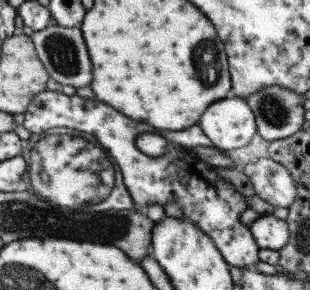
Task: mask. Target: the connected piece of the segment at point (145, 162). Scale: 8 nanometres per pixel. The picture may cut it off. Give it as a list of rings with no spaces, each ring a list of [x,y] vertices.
[[[49,90],[43,93],[38,93],[35,96],[27,110],[24,112],[23,126],[34,134],[34,138],[44,135],[44,131],[54,129],[54,127],[70,127],[70,129],[78,129],[84,133],[94,135],[100,143],[100,148],[116,161],[118,167],[122,167],[122,177],[124,185],[128,188],[130,195],[133,197],[135,209],[141,212],[146,211],[151,203],[159,203],[165,207],[167,201],[178,201],[182,205],[183,215],[188,219],[196,222],[196,225],[202,233],[206,233],[216,247],[221,251],[223,258],[230,266],[237,268],[253,269],[254,265],[259,262],[260,248],[254,240],[248,225],[244,225],[240,219],[240,213],[247,209],[247,203],[244,197],[238,190],[233,188],[228,182],[222,180],[216,174],[214,167],[208,162],[204,162],[196,156],[192,147],[182,147],[180,145],[172,145],[167,142],[167,150],[158,157],[150,157],[142,153],[136,147],[136,138],[141,133],[158,134],[158,129],[152,129],[152,125],[144,125],[138,121],[132,121],[130,117],[116,113],[116,109],[112,109],[109,105],[104,104],[96,99],[82,99],[78,95],[68,97],[62,92],[52,92]]]

